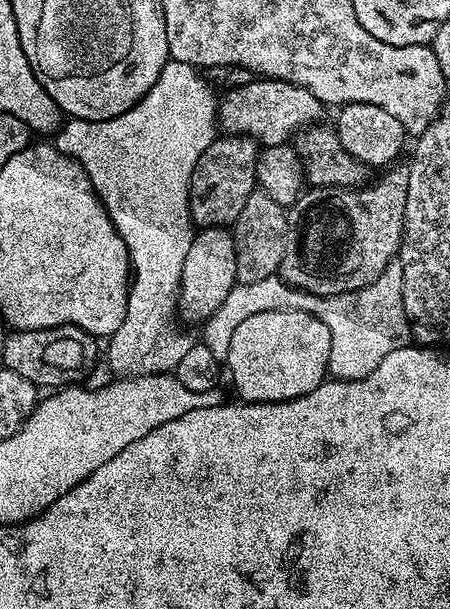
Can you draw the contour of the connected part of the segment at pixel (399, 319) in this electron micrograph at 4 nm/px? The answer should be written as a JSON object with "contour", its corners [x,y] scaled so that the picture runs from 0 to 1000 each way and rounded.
{"contour":[[[882,429],[867,432],[829,468],[756,484],[698,484],[671,478],[620,456],[618,450],[560,465],[524,463],[522,471],[509,475],[509,488],[500,488],[500,494],[491,494],[487,506],[449,532],[447,562],[473,586],[500,593],[509,586],[509,560],[518,560],[518,547],[536,535],[540,521],[600,511],[676,511],[722,527],[736,562],[727,608],[744,622],[820,619],[820,612],[829,612],[873,573],[891,573],[916,562],[913,535],[896,499],[891,435]]]}

